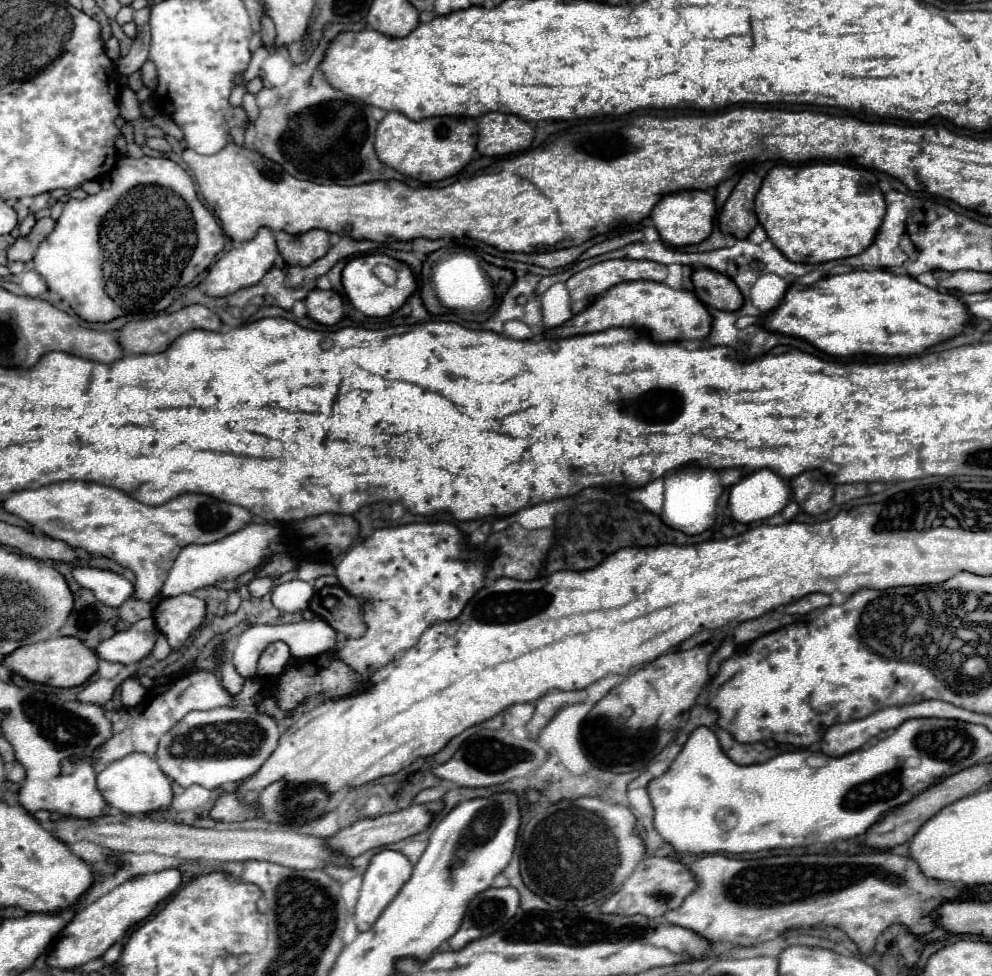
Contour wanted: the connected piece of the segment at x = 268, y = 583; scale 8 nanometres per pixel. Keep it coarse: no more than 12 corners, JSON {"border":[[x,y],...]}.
{"border":[[253,579],[247,585],[251,597],[263,597],[273,579]]}

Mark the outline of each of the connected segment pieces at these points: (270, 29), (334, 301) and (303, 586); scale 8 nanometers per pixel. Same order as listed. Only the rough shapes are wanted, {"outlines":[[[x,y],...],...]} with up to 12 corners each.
{"outlines":[[[267,15],[261,17],[263,45],[273,45],[275,27]],[[313,289],[307,299],[309,319],[335,325],[343,301],[335,291]],[[279,583],[271,601],[279,611],[297,613],[309,607],[313,585]]]}

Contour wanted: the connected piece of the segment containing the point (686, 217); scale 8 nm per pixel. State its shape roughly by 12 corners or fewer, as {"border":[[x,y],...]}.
{"border":[[709,191],[665,195],[651,219],[673,247],[705,241],[713,229]]}

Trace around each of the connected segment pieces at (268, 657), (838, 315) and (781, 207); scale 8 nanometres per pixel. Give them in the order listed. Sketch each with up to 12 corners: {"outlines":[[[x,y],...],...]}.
{"outlines":[[[283,641],[267,645],[257,673],[277,677],[291,659]],[[855,269],[793,283],[765,327],[833,357],[963,333],[959,297]],[[777,165],[755,197],[793,263],[863,253],[883,223],[871,169]]]}

